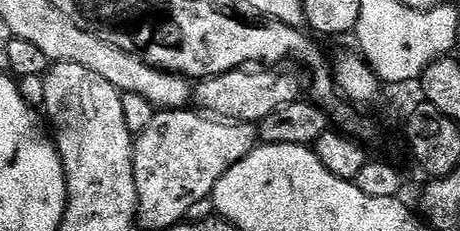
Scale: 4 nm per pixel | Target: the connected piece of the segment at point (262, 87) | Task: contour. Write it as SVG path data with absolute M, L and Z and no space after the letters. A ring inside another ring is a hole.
M236 68L221 76L212 76L201 80L194 88L194 104L201 113L225 122L259 125L266 114L274 114L287 104L294 104L301 99L300 84L284 70L245 70Z

